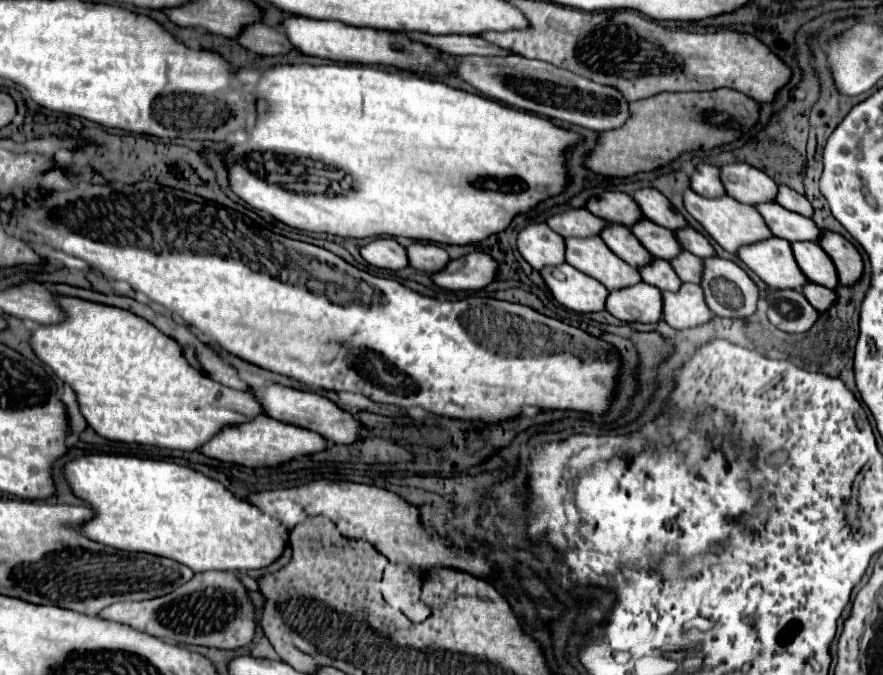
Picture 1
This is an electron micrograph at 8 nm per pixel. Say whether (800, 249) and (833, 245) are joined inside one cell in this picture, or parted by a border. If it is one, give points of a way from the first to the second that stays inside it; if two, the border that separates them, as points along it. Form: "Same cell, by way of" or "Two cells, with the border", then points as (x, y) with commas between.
Two cells, with the border (817, 242), (824, 249), (824, 252), (828, 254), (829, 259), (832, 259), (833, 267), (836, 267), (839, 283)

